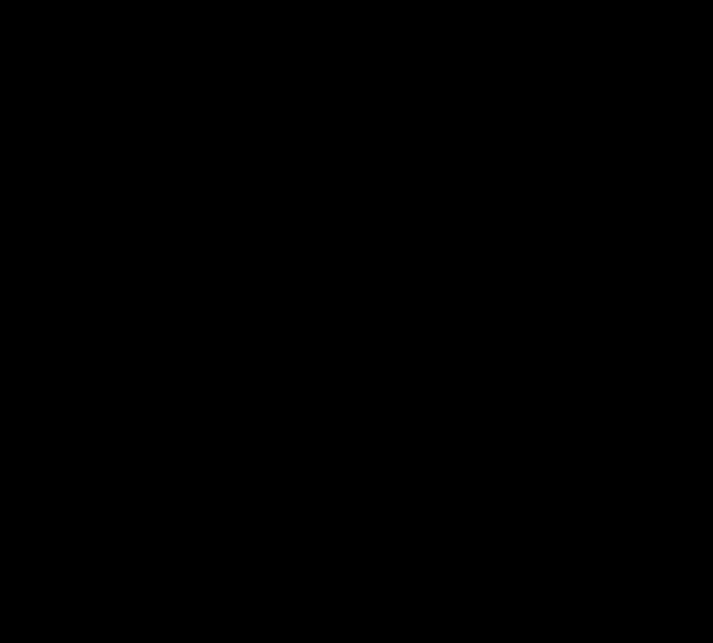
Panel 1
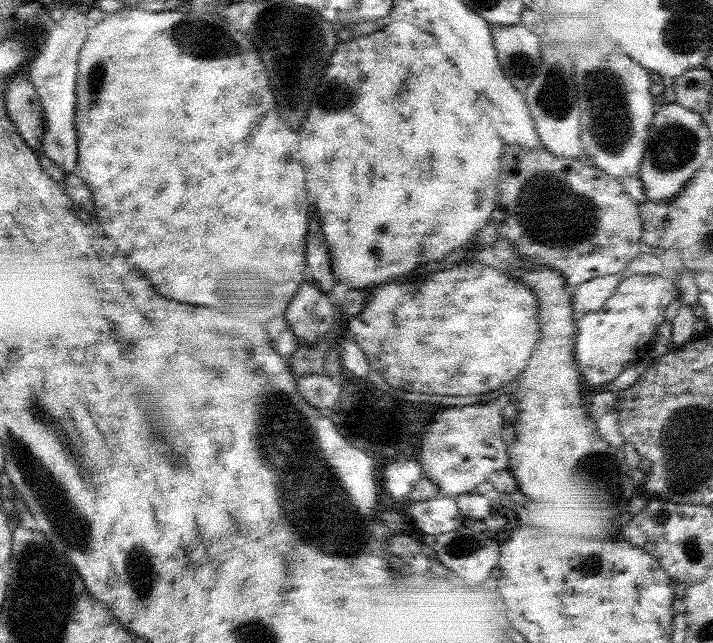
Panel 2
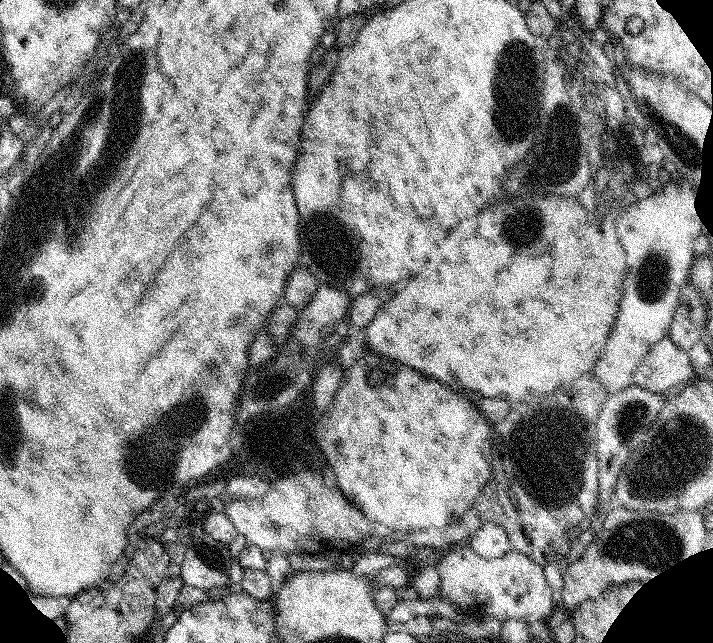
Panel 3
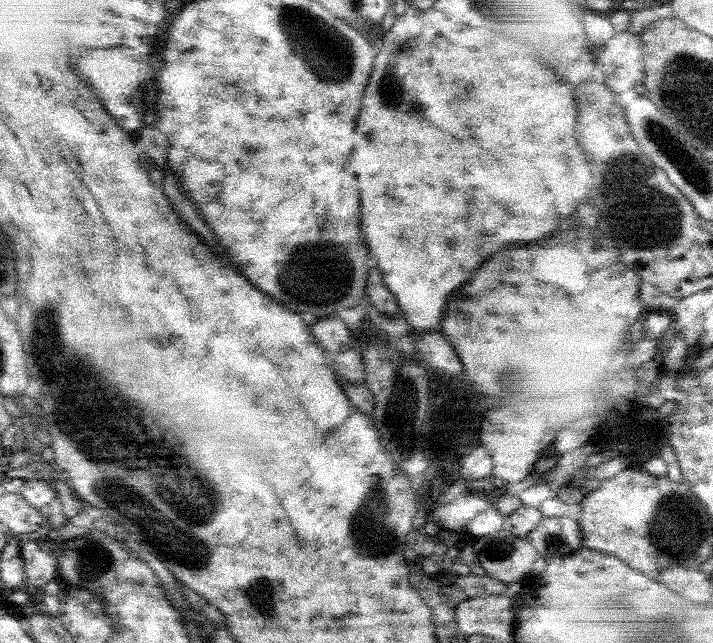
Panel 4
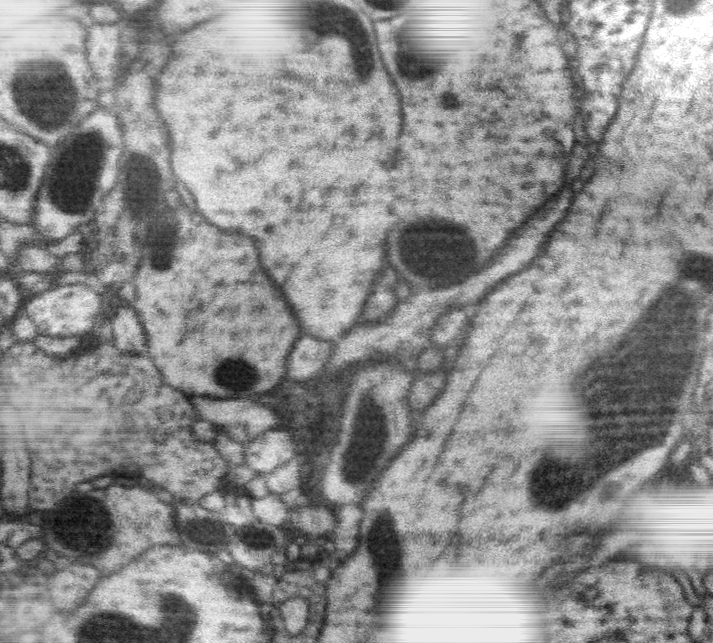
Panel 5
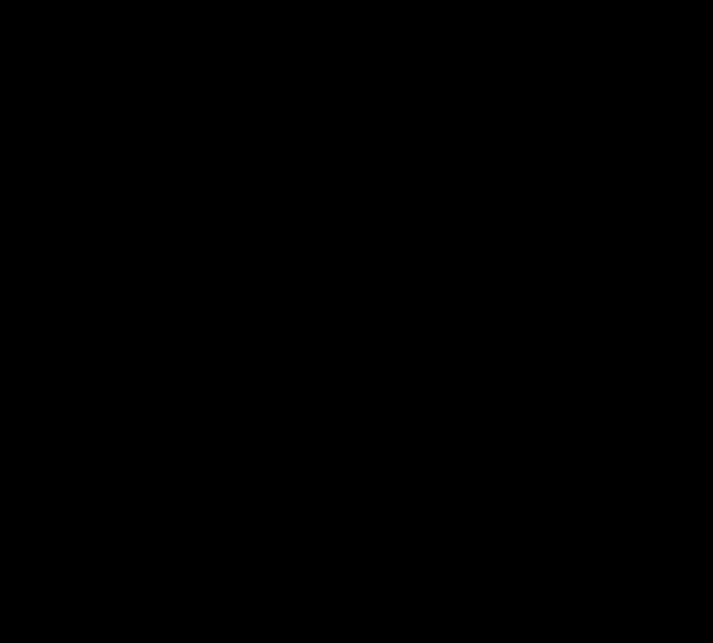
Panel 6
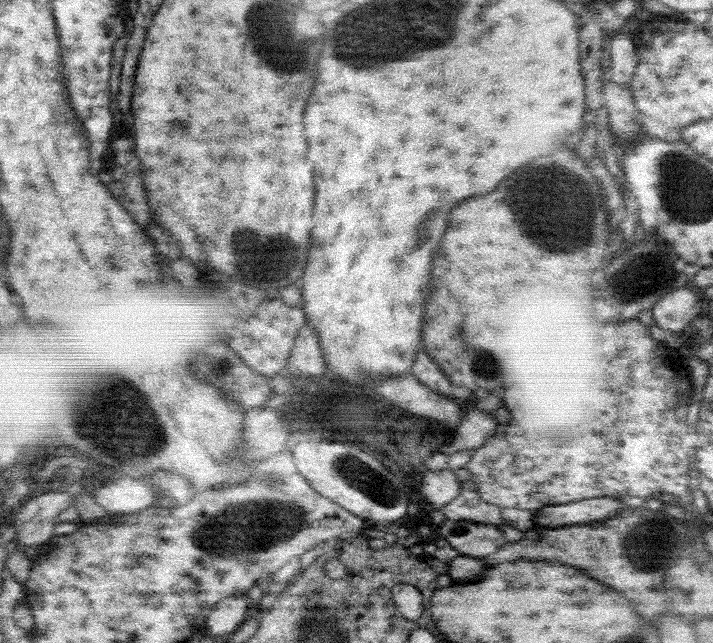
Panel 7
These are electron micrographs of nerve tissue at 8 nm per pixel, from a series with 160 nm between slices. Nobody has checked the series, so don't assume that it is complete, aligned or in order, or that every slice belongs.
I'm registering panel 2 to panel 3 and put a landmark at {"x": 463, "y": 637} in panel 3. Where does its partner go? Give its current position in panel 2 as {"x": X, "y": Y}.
{"x": 647, "y": 366}

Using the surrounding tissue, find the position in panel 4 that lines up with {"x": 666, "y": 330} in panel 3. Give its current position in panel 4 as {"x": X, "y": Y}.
{"x": 572, "y": 41}

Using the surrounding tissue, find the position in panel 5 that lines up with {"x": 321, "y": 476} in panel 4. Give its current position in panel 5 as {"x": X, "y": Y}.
{"x": 442, "y": 472}

